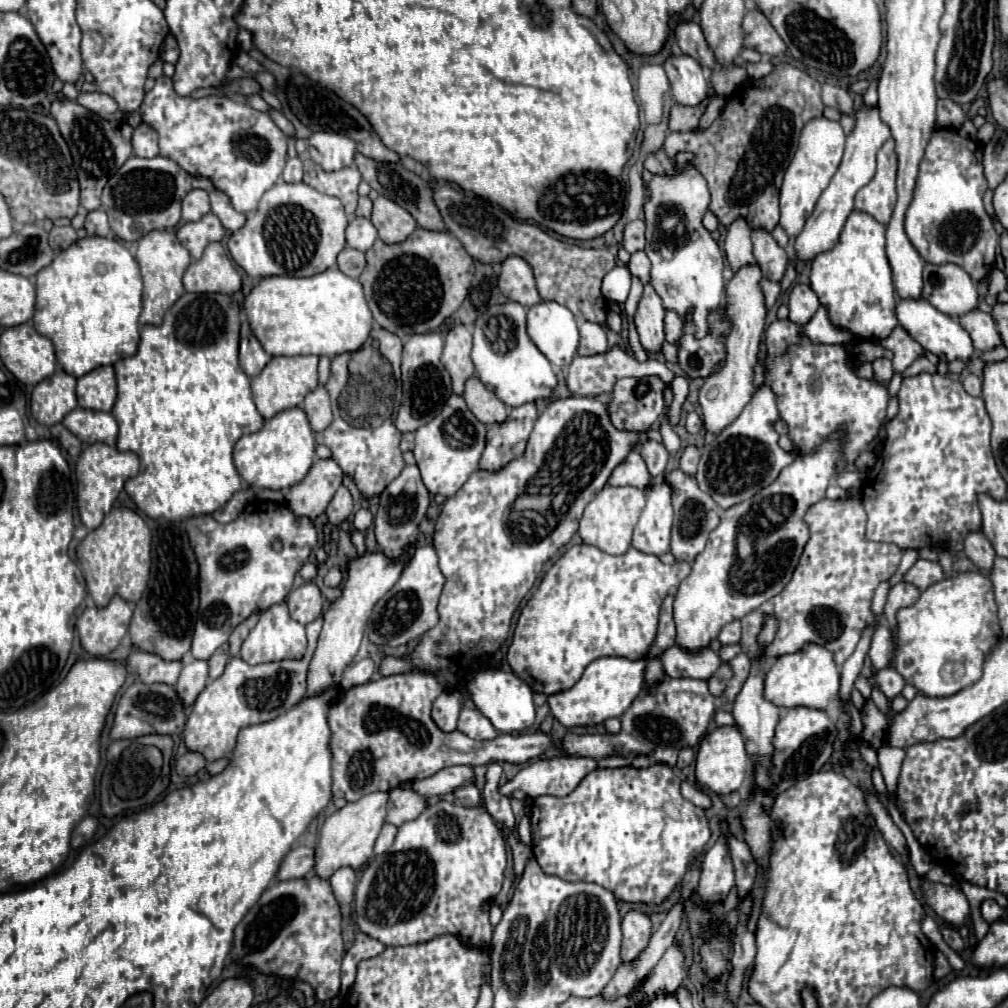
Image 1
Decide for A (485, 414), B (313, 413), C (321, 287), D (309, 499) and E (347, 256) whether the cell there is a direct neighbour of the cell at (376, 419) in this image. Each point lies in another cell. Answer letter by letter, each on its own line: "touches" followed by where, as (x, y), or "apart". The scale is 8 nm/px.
A: apart
B: touches (331, 411)
C: touches (358, 348)
D: touches (338, 465)
E: apart

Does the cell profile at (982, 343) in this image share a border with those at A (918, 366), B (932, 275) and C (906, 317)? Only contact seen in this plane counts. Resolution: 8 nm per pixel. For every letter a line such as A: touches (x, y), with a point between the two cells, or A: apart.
A: apart
B: touches (968, 312)
C: touches (968, 335)

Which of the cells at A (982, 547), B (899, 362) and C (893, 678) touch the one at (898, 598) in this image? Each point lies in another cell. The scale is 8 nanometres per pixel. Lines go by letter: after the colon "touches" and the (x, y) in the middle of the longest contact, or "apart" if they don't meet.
A: apart
B: apart
C: apart

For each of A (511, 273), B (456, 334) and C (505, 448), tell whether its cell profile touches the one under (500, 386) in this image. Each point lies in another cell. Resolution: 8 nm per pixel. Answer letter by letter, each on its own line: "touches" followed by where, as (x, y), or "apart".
A: touches (518, 303)
B: touches (471, 351)
C: touches (524, 403)

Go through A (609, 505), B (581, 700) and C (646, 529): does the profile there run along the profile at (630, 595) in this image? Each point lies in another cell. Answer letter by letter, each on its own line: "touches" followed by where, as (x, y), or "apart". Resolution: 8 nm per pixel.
A: touches (606, 551)
B: touches (590, 663)
C: touches (644, 552)

